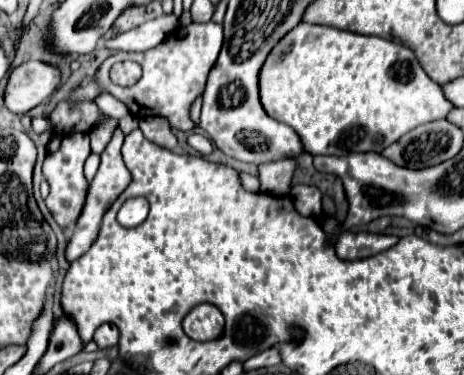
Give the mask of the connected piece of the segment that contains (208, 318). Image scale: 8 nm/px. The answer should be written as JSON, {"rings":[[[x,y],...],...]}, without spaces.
{"rings":[[[200,304],[184,318],[184,332],[188,338],[196,342],[214,340],[222,334],[222,330],[224,330],[224,316],[212,304]]]}

